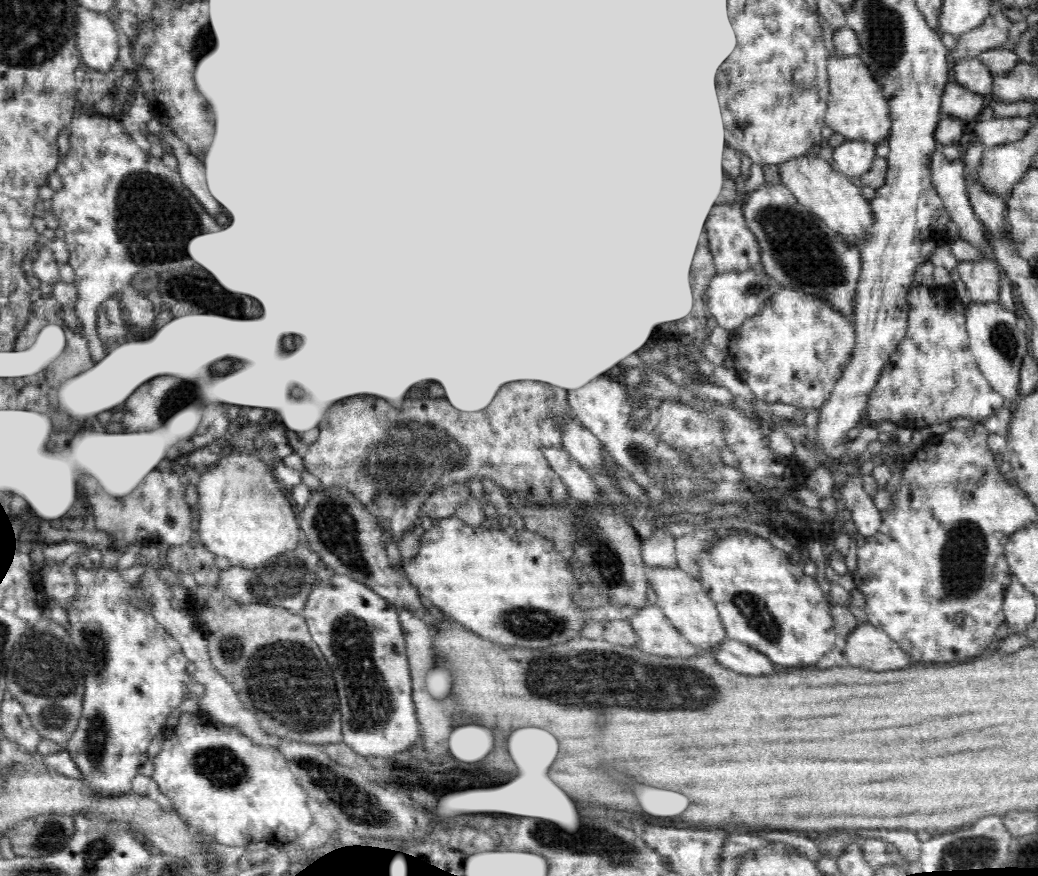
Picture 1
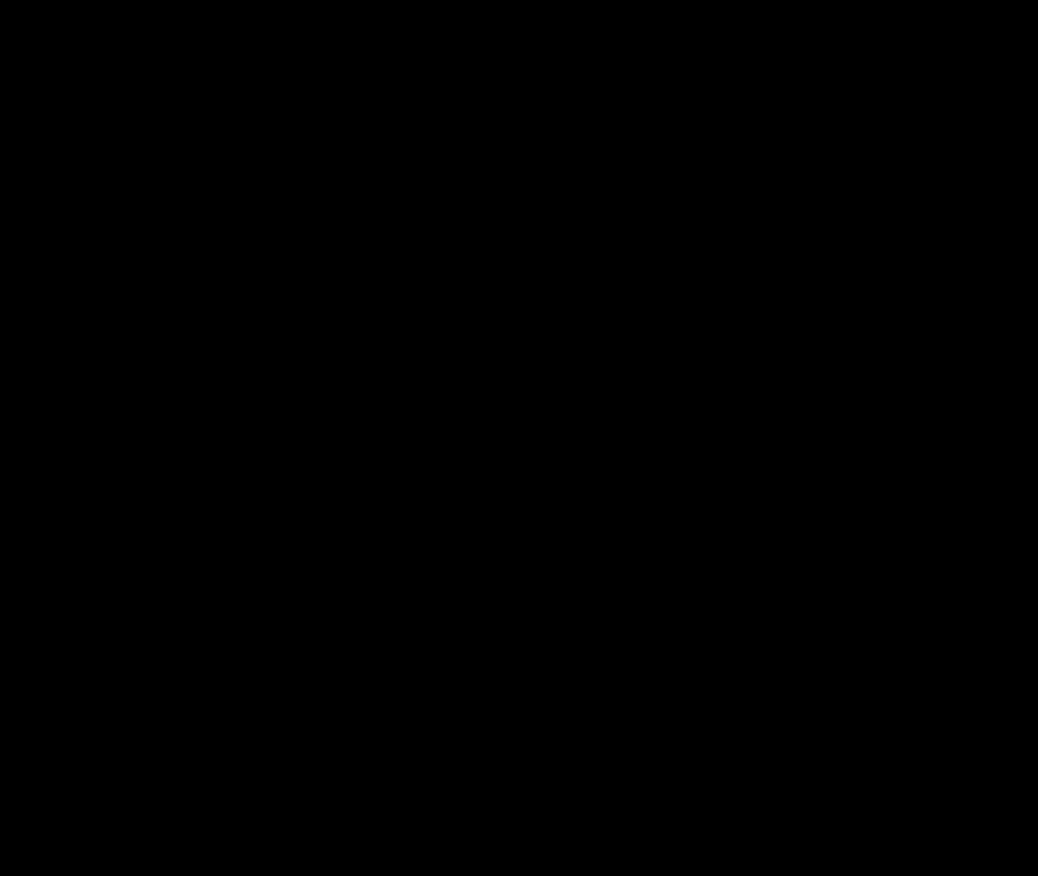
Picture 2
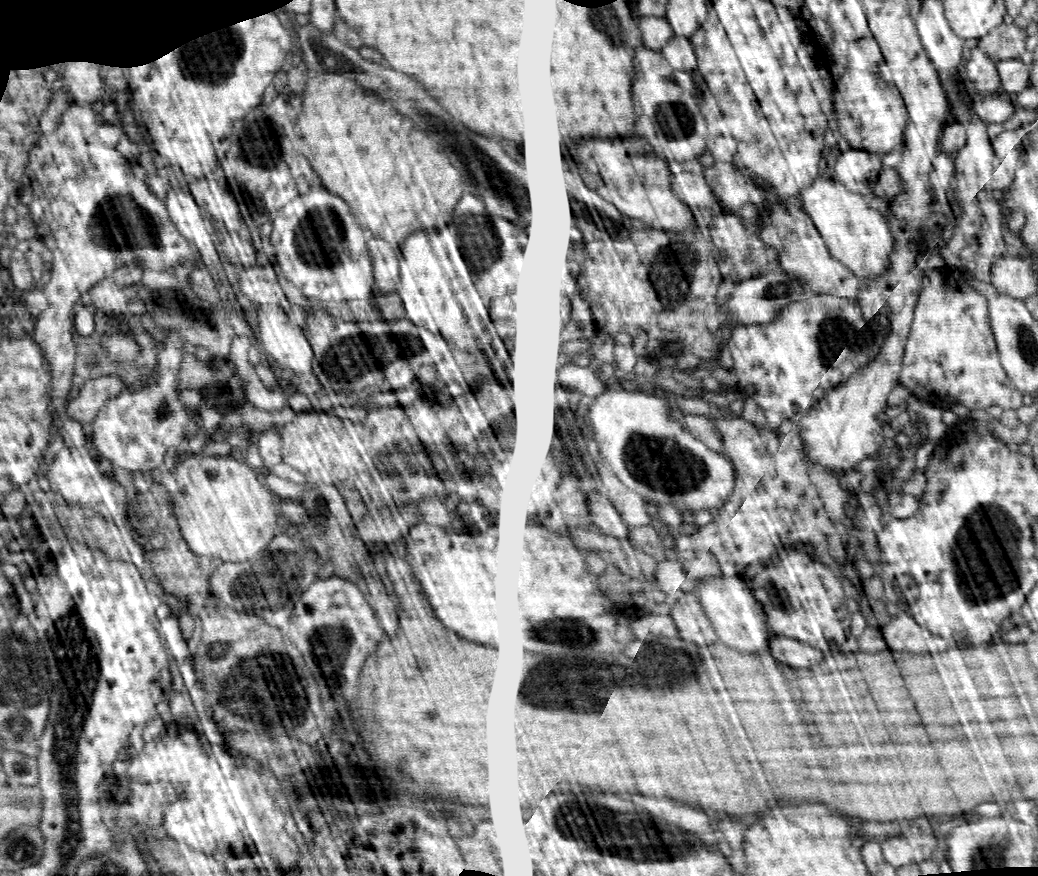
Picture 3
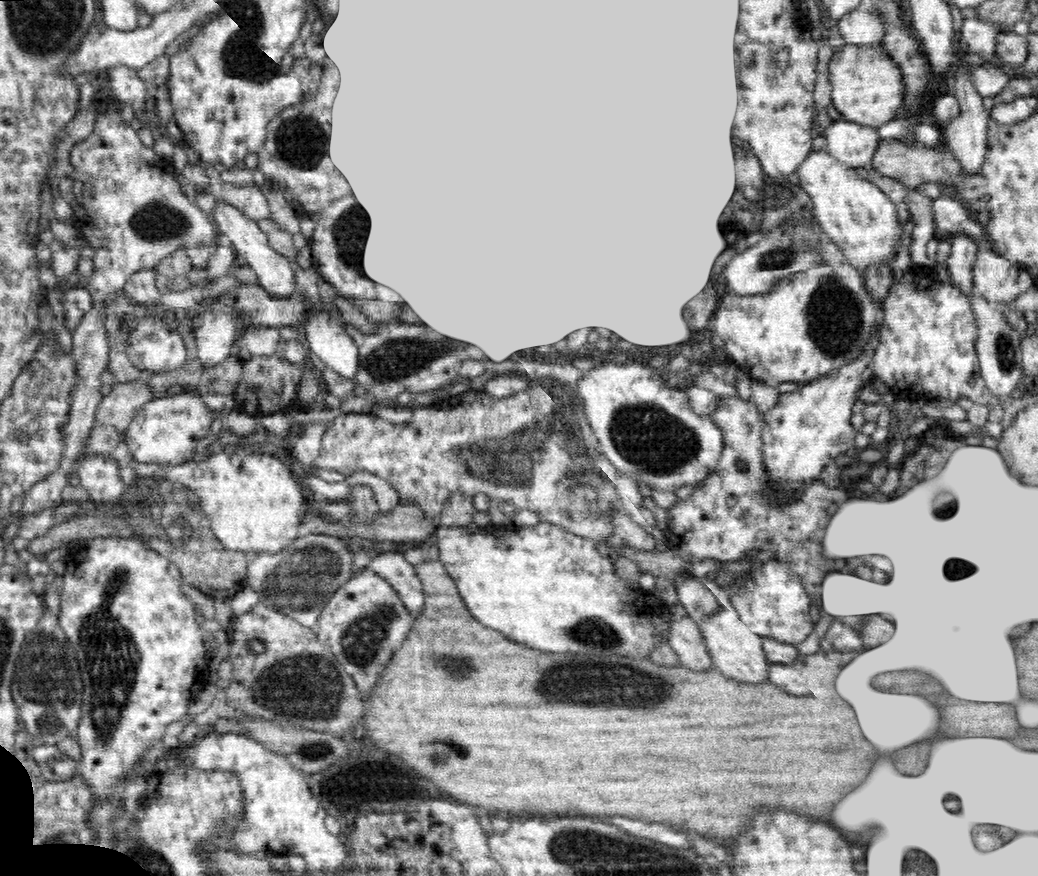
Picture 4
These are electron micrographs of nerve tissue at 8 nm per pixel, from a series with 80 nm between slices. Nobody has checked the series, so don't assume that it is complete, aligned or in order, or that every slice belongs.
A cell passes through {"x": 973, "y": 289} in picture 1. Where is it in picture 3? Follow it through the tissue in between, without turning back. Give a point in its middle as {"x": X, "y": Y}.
{"x": 1013, "y": 274}

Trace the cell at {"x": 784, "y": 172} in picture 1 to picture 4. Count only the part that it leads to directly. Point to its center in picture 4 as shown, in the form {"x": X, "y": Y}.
{"x": 856, "y": 213}

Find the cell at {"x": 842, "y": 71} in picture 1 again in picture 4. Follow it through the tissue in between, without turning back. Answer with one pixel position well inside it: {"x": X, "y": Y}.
{"x": 866, "y": 87}

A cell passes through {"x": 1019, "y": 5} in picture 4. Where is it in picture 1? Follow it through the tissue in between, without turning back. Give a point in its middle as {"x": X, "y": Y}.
{"x": 993, "y": 35}

